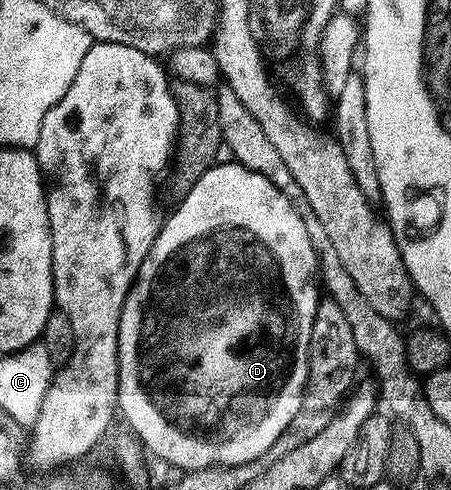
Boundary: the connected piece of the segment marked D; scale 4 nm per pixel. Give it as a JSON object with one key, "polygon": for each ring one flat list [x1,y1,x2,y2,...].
{"polygon":[[229,162,230,164,215,163,214,167,208,169,201,178,196,182,196,186,192,186,192,190,188,190,188,194,181,197,177,201,178,209,171,216,167,215,162,222,162,228,158,232,156,242,152,242,152,250,148,250,148,254,144,258,144,262,140,266,138,276,134,280,130,293,126,296,126,301,122,307,120,314,120,326,118,327,118,402,116,405,120,416,126,419,126,424,131,433,136,437,139,444,151,456,159,456,172,466,181,470,189,470,191,468,212,468,215,466,225,466,228,464,243,464,244,462,252,462,252,458,260,458,260,454,264,454,264,450,268,450,272,446,272,442,276,442,276,438,280,438,280,434,292,422,292,418,303,411,302,407,302,391,306,385,306,351,310,345,310,330,314,315,320,303,320,284,316,279,318,272,317,253,310,241,309,234,306,233,307,221,298,217,298,212,294,209,295,205,287,200,278,189,272,187,269,180,265,180,259,172,248,171,243,164,237,162]]}

